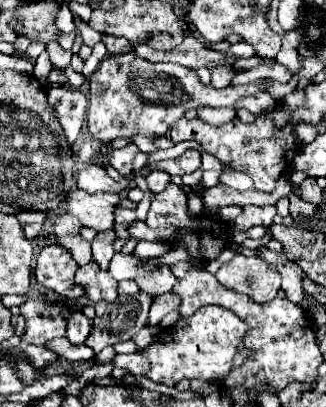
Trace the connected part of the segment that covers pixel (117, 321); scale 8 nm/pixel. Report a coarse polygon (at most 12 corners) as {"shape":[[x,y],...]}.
{"shape":[[141,293],[125,311],[95,317],[85,345],[103,347],[133,339],[147,323],[151,295]]}

